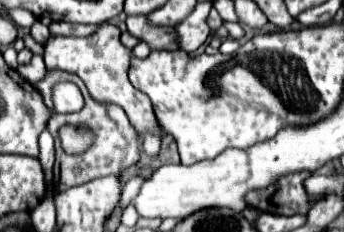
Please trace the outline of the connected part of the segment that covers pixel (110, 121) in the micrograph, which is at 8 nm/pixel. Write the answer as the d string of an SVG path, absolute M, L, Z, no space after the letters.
M48 71L48 75L40 83L34 85L42 93L42 97L46 101L46 107L54 107L52 105L52 87L54 87L56 81L72 81L72 83L76 83L78 89L84 95L84 109L80 109L78 113L70 113L70 115L60 115L60 113L54 113L52 115L52 119L46 125L46 129L52 133L54 141L56 141L56 131L62 125L66 125L66 123L72 123L72 125L88 125L96 133L94 145L86 153L82 153L82 155L66 155L58 143L54 145L56 147L54 183L56 183L58 191L66 191L70 187L76 187L80 183L92 181L96 177L106 177L106 175L118 175L122 179L124 177L124 171L130 169L130 167L134 167L138 163L138 159L140 159L140 139L138 139L138 133L134 131L134 127L130 125L126 113L118 105L102 105L102 103L96 103L88 95L86 85L80 81L80 77L70 75L70 73L64 73L64 71Z

